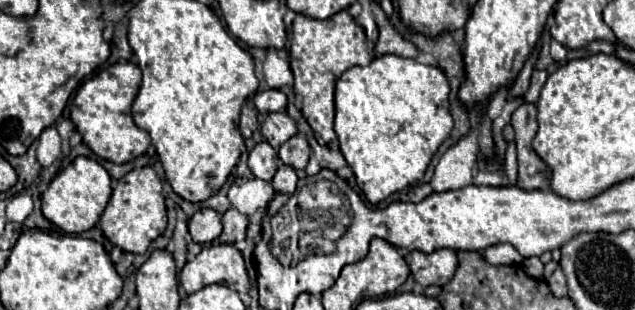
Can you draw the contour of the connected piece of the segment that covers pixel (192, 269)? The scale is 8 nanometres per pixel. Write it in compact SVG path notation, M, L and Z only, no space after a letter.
M232 244L204 248L194 260L186 262L180 272L180 286L186 294L194 294L210 284L226 284L240 294L250 290L242 254Z

